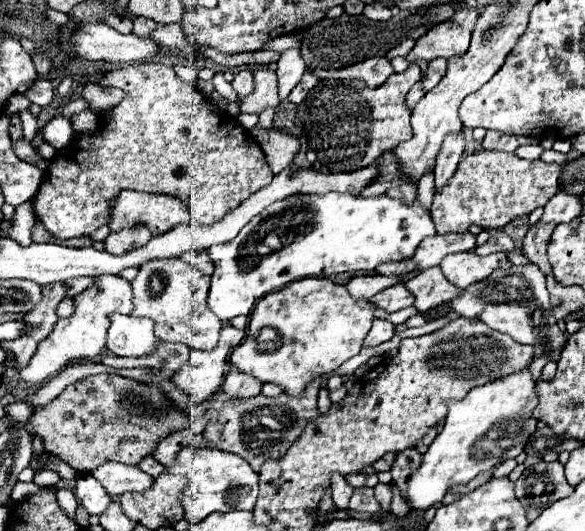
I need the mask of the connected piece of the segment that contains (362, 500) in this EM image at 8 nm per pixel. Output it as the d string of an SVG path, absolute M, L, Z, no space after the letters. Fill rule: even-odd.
M360 487L354 489L350 503L348 503L350 511L368 511L368 513L378 513L380 511L380 503L374 497L374 489L372 487Z

